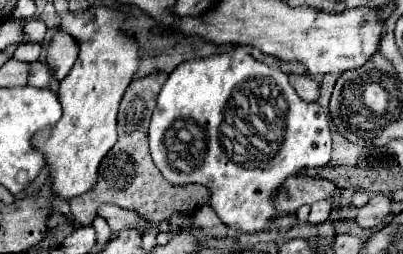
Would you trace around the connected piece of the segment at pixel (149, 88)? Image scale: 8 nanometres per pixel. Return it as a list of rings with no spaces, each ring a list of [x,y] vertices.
[[[152,73],[144,79],[132,81],[122,97],[120,111],[118,111],[118,143],[108,151],[108,155],[102,159],[98,169],[98,181],[92,191],[74,197],[70,201],[70,209],[74,215],[74,221],[78,225],[92,225],[96,211],[102,203],[112,203],[124,209],[132,209],[144,219],[152,221],[154,225],[160,225],[162,221],[168,221],[174,213],[194,213],[202,205],[208,203],[210,193],[202,185],[184,185],[176,187],[166,183],[162,173],[152,163],[150,151],[148,151],[148,123],[150,115],[156,107],[156,97],[168,79],[166,73]]]

